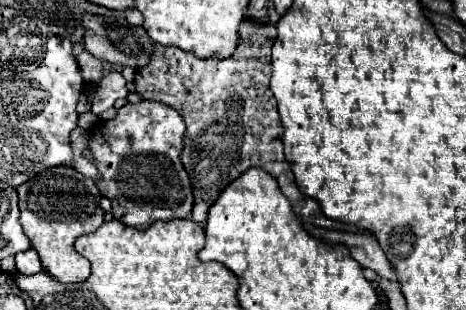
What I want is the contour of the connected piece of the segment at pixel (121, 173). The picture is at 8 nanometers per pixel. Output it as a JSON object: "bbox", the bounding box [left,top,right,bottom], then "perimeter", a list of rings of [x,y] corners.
{"bbox":[90,102,194,228],"perimeter":[[[158,102],[126,104],[116,118],[98,122],[90,134],[90,150],[102,180],[98,188],[112,200],[116,220],[134,228],[148,228],[156,220],[190,218],[194,196],[188,172],[182,168],[182,140],[186,124],[182,116]]]}

